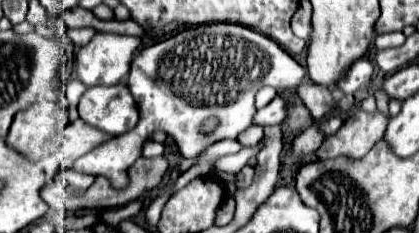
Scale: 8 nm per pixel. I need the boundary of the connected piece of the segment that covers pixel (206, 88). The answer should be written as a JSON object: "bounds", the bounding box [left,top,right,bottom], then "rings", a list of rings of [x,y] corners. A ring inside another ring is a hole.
{"bounds":[74,23,306,189],"rings":[[[206,23],[184,29],[142,49],[132,61],[128,87],[140,111],[138,125],[80,157],[74,169],[102,175],[122,189],[128,183],[128,167],[140,157],[144,141],[154,131],[164,131],[174,137],[182,157],[196,157],[204,151],[204,141],[208,147],[222,139],[236,139],[238,133],[252,125],[252,115],[256,113],[254,95],[262,85],[272,85],[282,93],[296,89],[304,75],[306,71],[276,41],[250,27],[238,23]],[[210,115],[220,119],[220,129],[212,135],[202,135],[200,125]]]}

